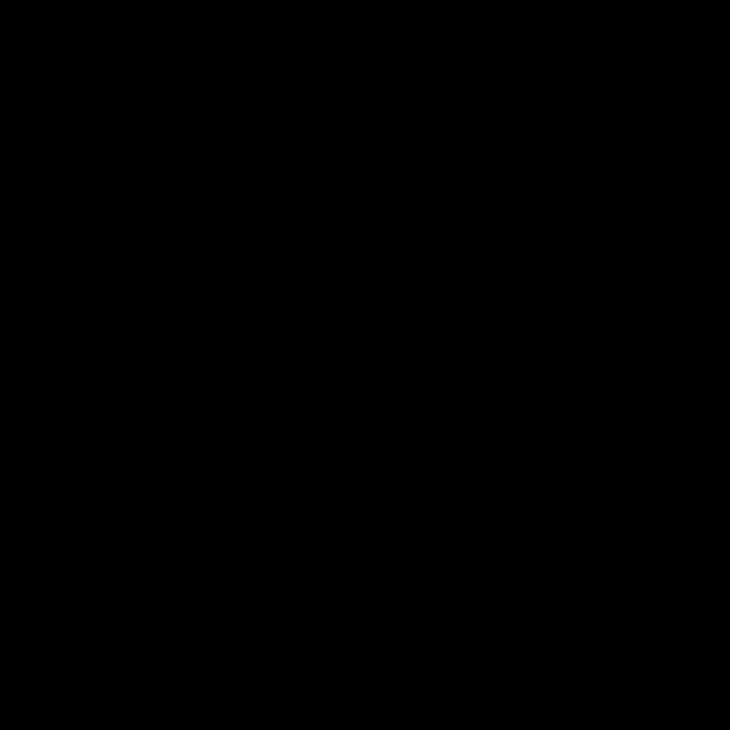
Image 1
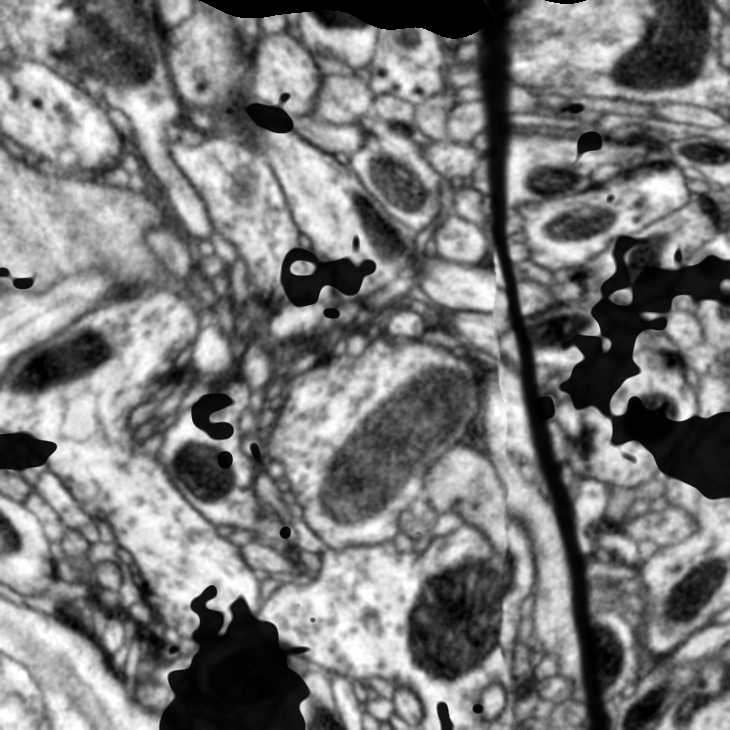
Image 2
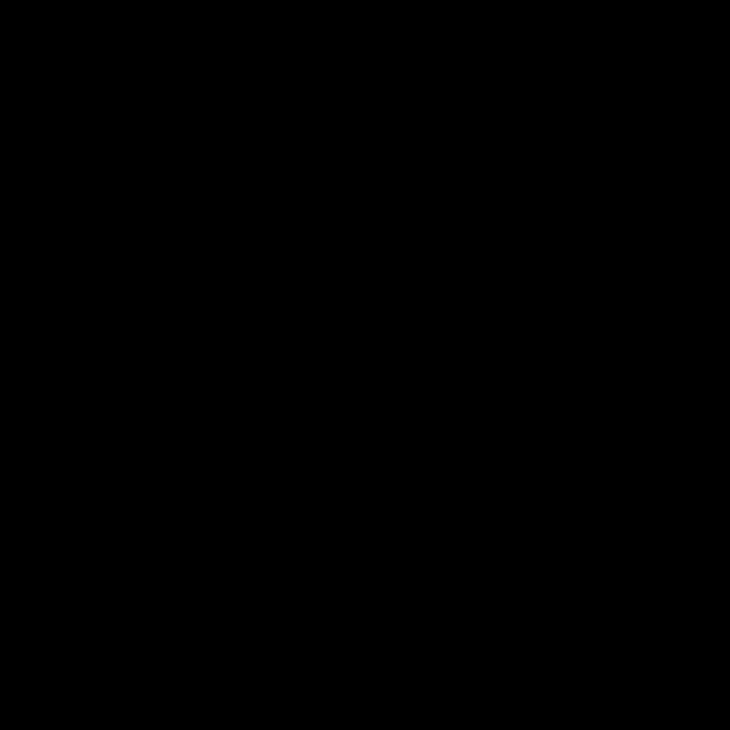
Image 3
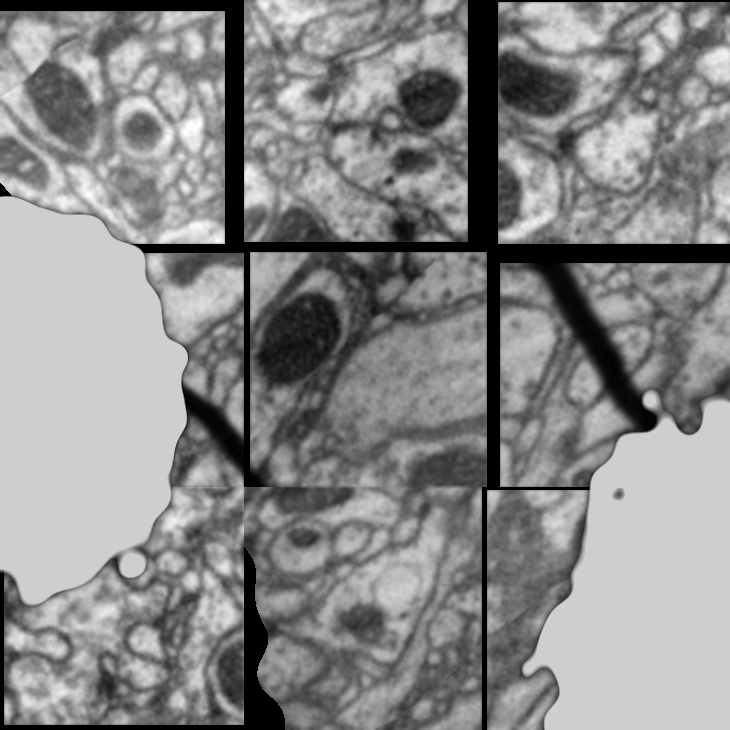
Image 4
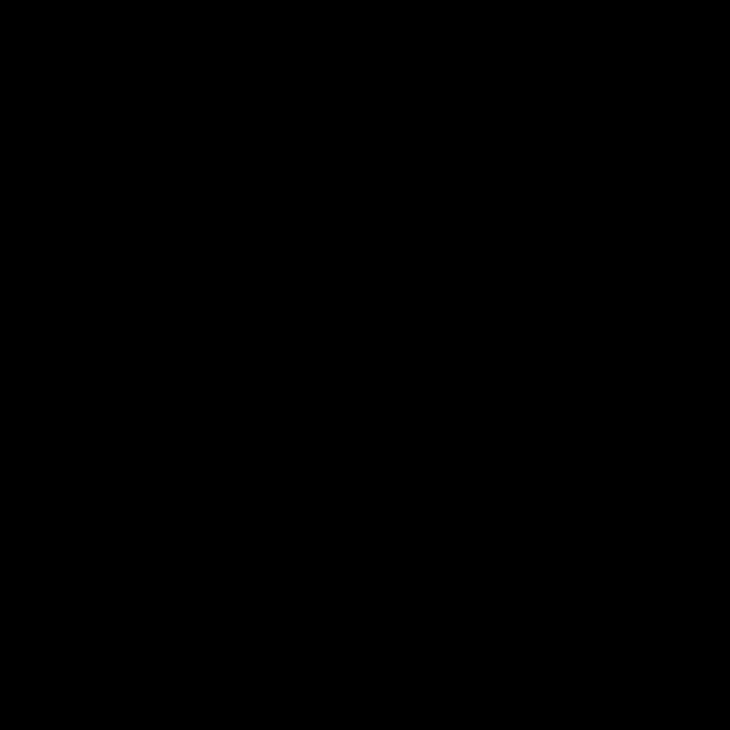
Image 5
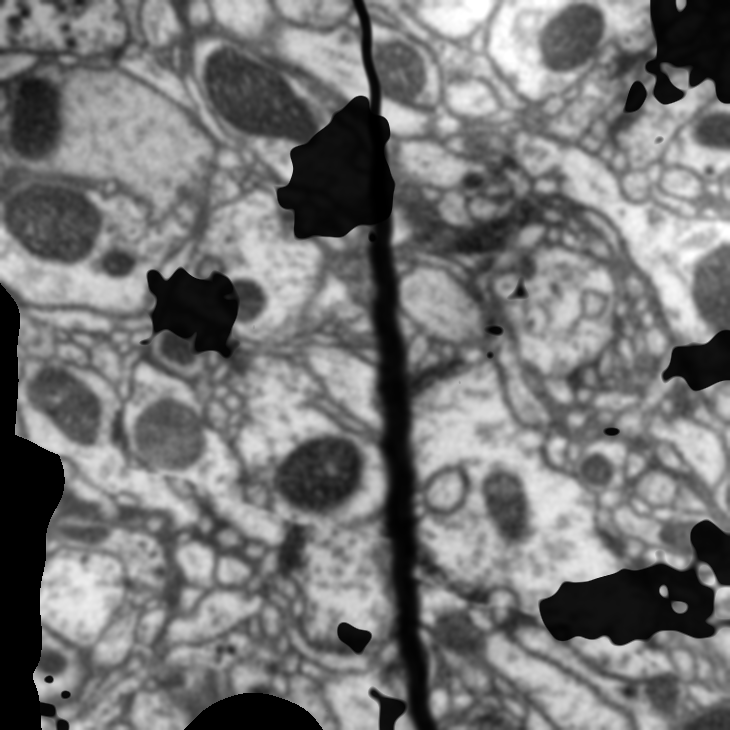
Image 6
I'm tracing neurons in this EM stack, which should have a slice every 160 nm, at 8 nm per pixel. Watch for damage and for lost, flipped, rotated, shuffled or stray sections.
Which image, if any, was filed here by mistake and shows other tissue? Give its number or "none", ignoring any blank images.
none

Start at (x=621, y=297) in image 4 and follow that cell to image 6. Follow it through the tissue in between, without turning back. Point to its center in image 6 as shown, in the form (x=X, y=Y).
(x=456, y=15)

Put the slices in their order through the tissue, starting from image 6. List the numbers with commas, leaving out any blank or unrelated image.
6, 4, 2

